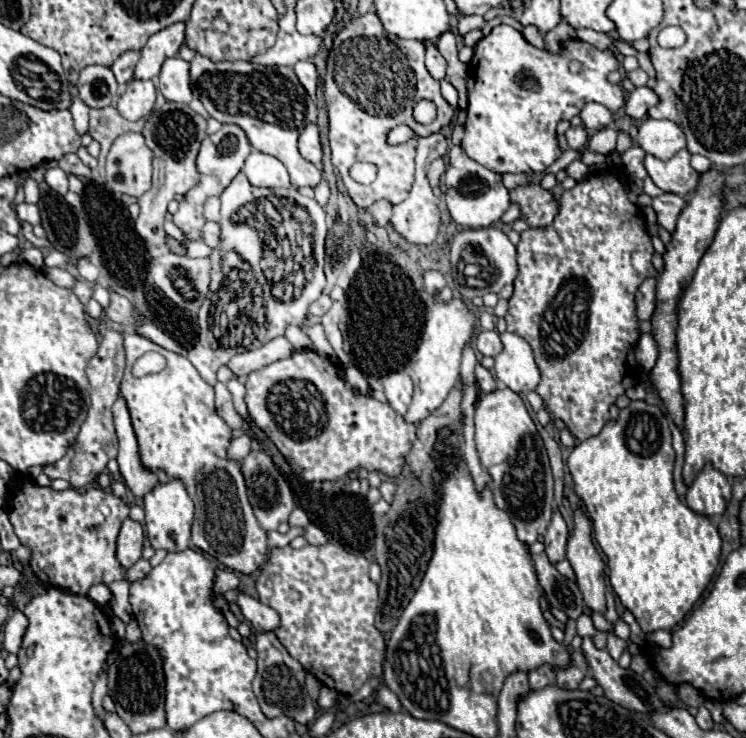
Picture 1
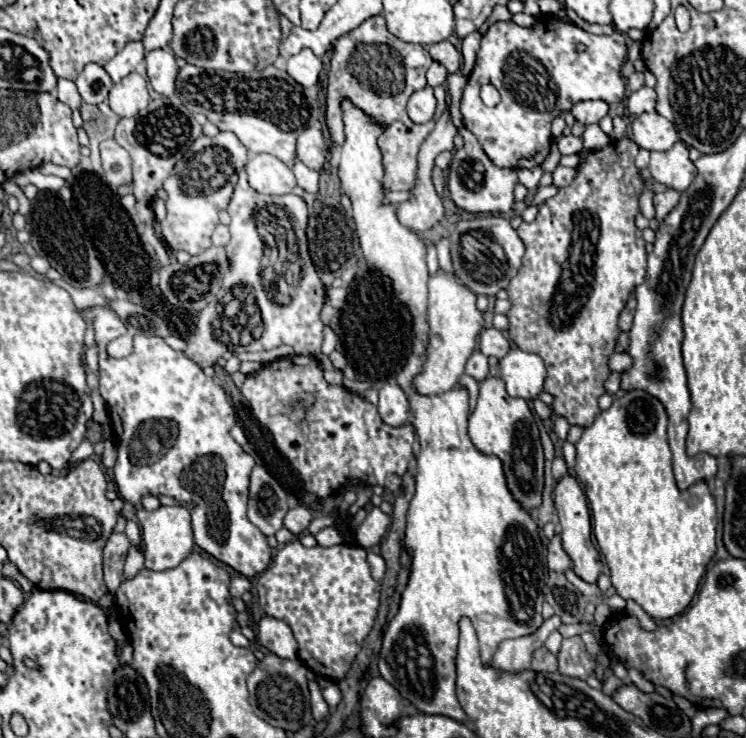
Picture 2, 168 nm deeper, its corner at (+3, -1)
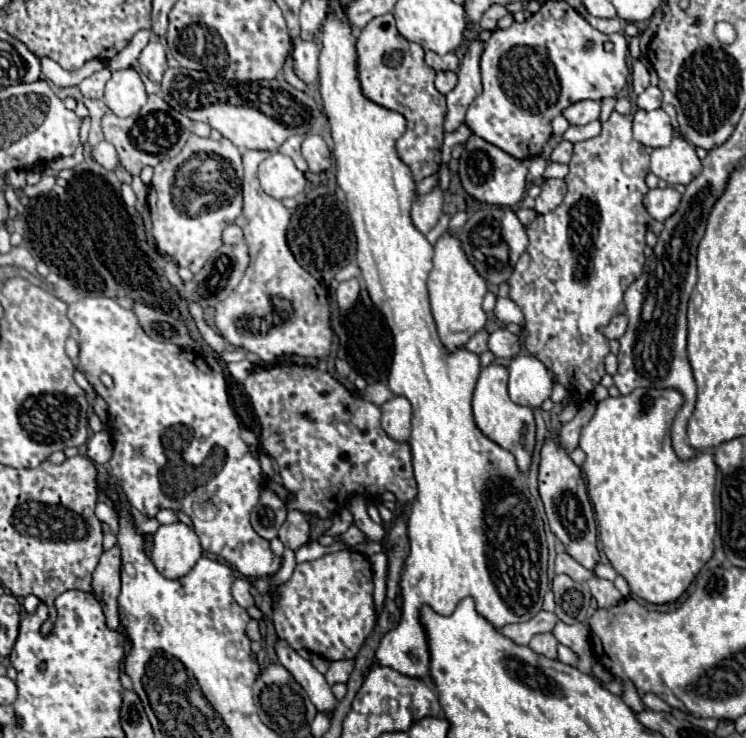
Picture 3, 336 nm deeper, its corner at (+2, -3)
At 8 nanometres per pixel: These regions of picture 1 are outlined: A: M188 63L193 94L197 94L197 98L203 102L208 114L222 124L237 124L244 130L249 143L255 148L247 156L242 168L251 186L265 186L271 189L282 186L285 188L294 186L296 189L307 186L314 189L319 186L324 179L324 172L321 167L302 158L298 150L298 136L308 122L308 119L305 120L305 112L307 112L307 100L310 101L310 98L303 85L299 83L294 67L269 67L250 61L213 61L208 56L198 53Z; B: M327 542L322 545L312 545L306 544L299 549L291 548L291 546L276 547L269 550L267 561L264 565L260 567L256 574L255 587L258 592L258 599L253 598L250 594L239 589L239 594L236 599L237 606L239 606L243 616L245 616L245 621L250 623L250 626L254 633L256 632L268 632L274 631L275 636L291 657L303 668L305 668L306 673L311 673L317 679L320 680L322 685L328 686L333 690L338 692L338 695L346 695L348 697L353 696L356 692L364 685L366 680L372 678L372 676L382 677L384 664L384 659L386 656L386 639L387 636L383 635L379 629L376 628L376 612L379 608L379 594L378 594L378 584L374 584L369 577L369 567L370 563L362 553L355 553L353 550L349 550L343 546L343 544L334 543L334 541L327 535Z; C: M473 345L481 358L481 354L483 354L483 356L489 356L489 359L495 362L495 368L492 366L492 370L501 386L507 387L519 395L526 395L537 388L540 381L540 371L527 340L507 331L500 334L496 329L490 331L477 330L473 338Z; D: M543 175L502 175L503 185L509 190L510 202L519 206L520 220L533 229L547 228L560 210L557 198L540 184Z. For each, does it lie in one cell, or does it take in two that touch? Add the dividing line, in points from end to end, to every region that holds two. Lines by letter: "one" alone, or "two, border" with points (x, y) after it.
A: two, border (255, 150), (258, 149), (264, 153), (274, 155), (286, 169), (292, 185)
B: two, border (257, 599), (268, 605), (278, 615), (279, 620), (274, 631)
C: two, border (500, 334), (499, 338), (502, 348), (492, 359)
D: two, border (539, 183), (520, 183), (509, 191)

